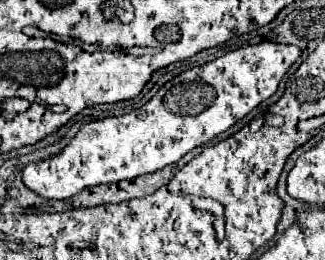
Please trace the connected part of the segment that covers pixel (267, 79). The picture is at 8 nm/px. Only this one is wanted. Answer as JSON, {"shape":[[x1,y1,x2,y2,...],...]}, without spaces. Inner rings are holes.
{"shape":[[261,42,195,66,169,80,133,114,85,124,59,156,25,166,23,182,43,198,65,200,89,186,137,178,175,164,187,152,229,130,257,104,273,96,281,78,299,56,301,50,297,46]]}

